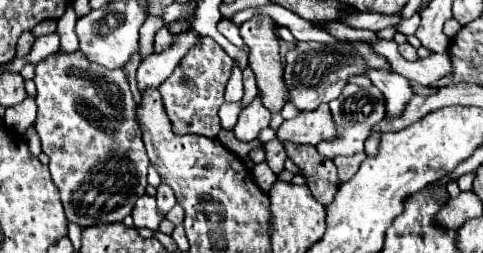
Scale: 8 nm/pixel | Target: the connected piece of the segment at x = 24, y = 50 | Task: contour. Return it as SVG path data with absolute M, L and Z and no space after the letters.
M24 31L24 33L20 35L20 39L18 39L16 57L24 57L24 55L28 55L30 49L32 49L32 43L34 43L34 35L32 35L32 31Z

